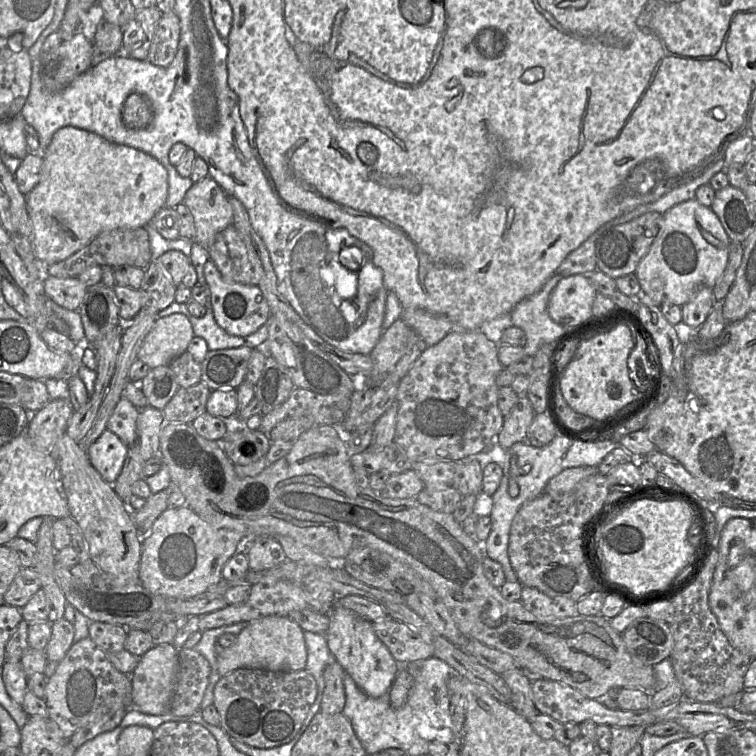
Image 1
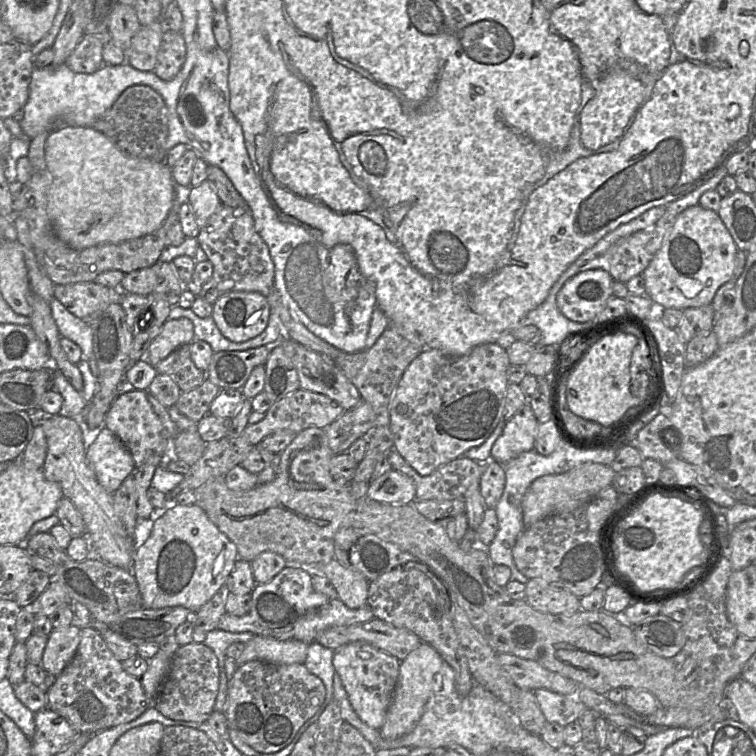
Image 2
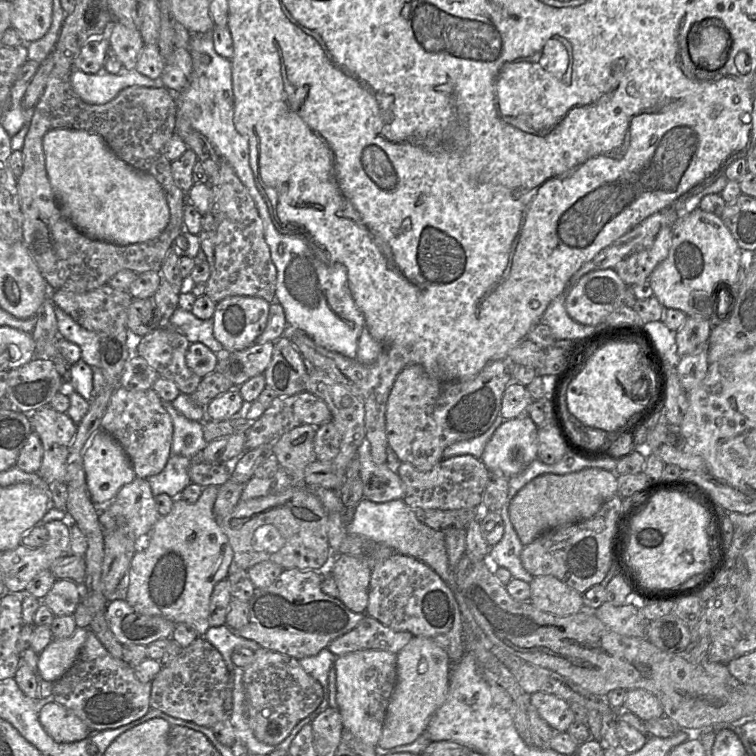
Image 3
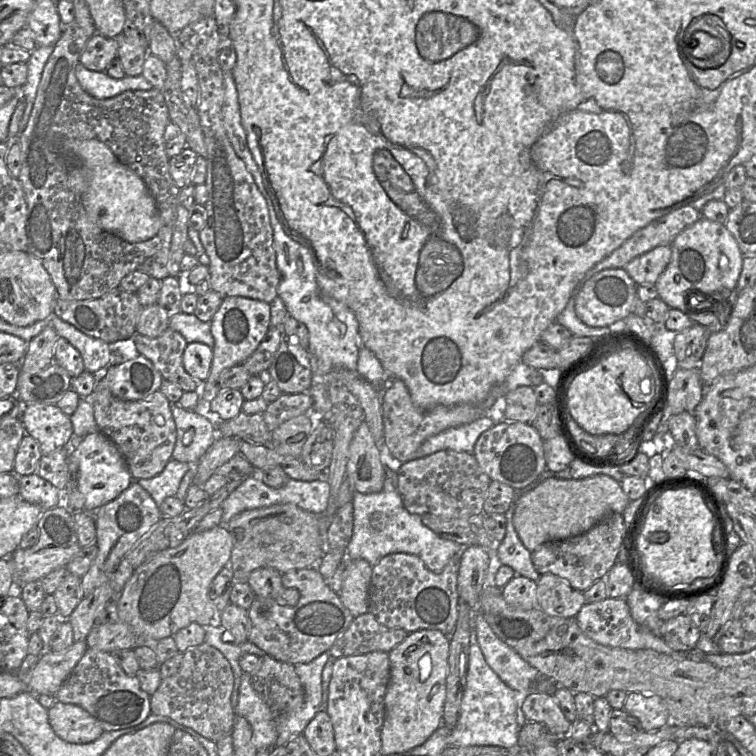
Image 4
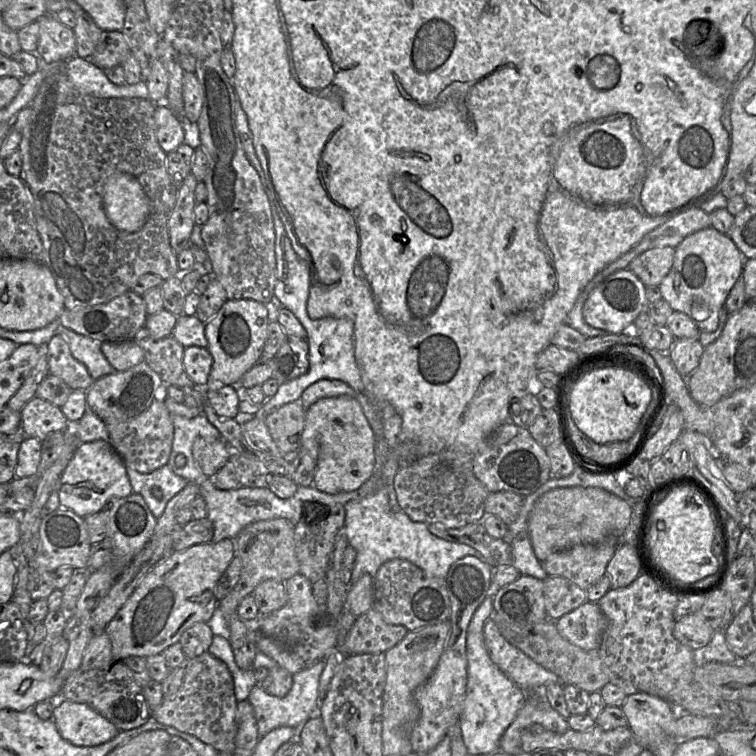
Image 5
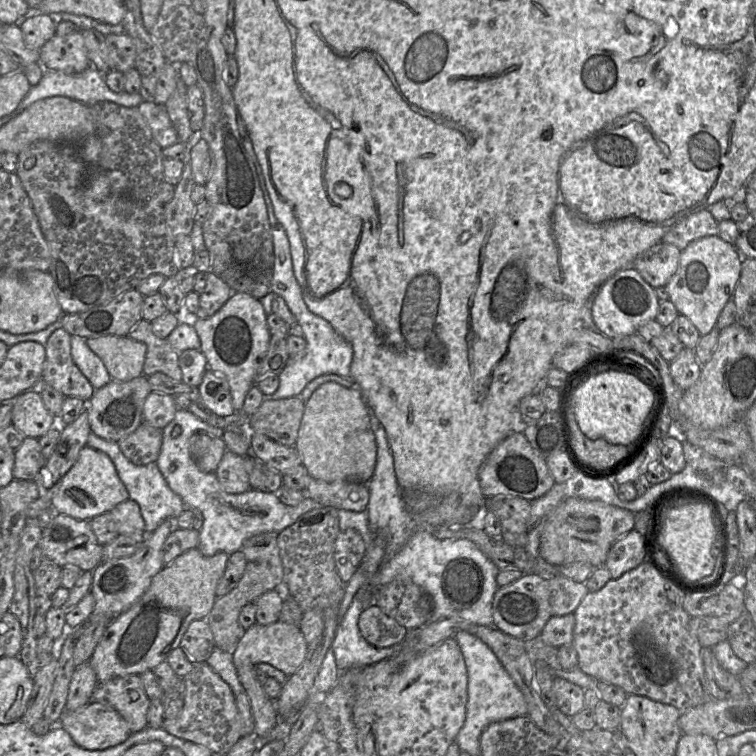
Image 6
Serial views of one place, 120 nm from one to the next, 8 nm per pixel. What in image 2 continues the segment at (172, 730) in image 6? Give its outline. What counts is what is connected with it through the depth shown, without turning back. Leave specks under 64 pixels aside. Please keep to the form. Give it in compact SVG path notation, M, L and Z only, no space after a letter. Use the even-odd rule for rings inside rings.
M192 642L179 646L172 656L169 672L154 700L154 706L172 720L206 722L215 710L219 674L217 656L204 643Z

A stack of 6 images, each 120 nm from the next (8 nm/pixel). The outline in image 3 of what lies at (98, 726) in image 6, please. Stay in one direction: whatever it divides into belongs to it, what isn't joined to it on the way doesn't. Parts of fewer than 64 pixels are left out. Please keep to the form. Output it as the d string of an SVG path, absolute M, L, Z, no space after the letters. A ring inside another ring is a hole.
M35 701L39 701L39 722L55 742L78 742L91 734L85 723L64 706L54 701Z

